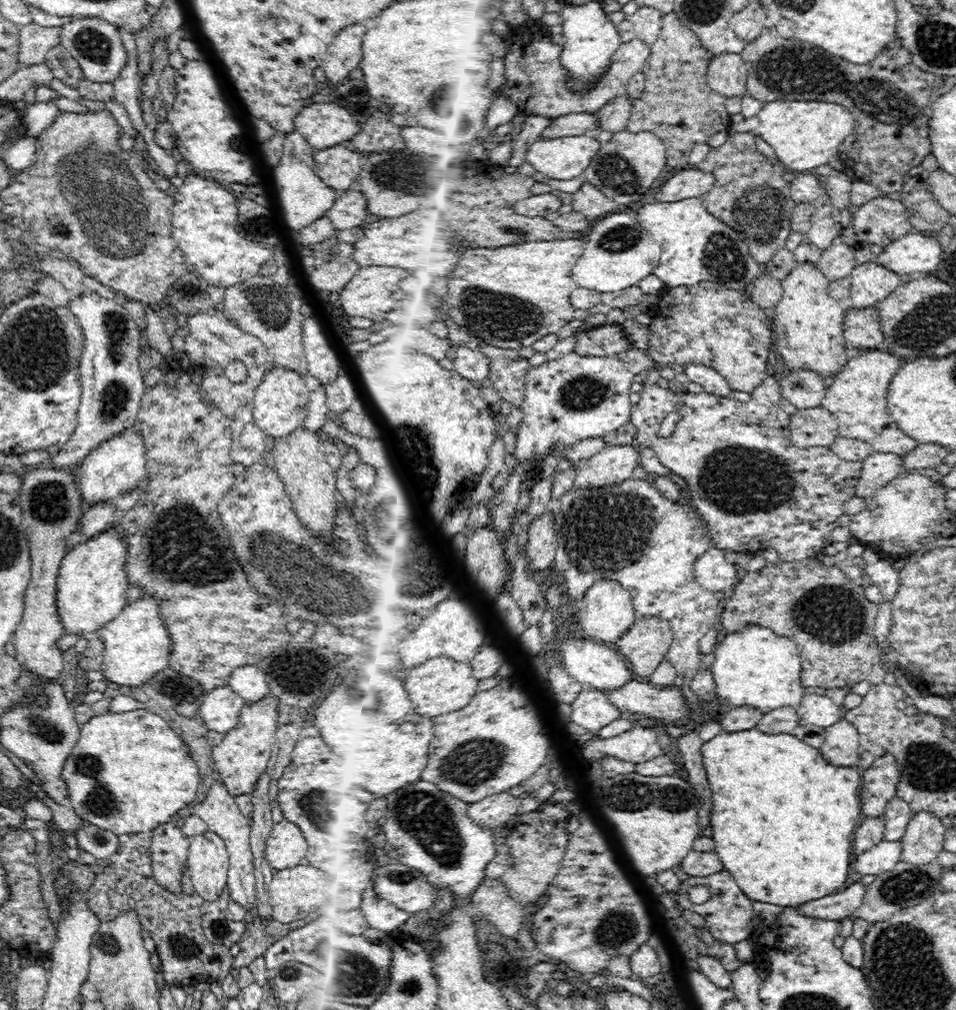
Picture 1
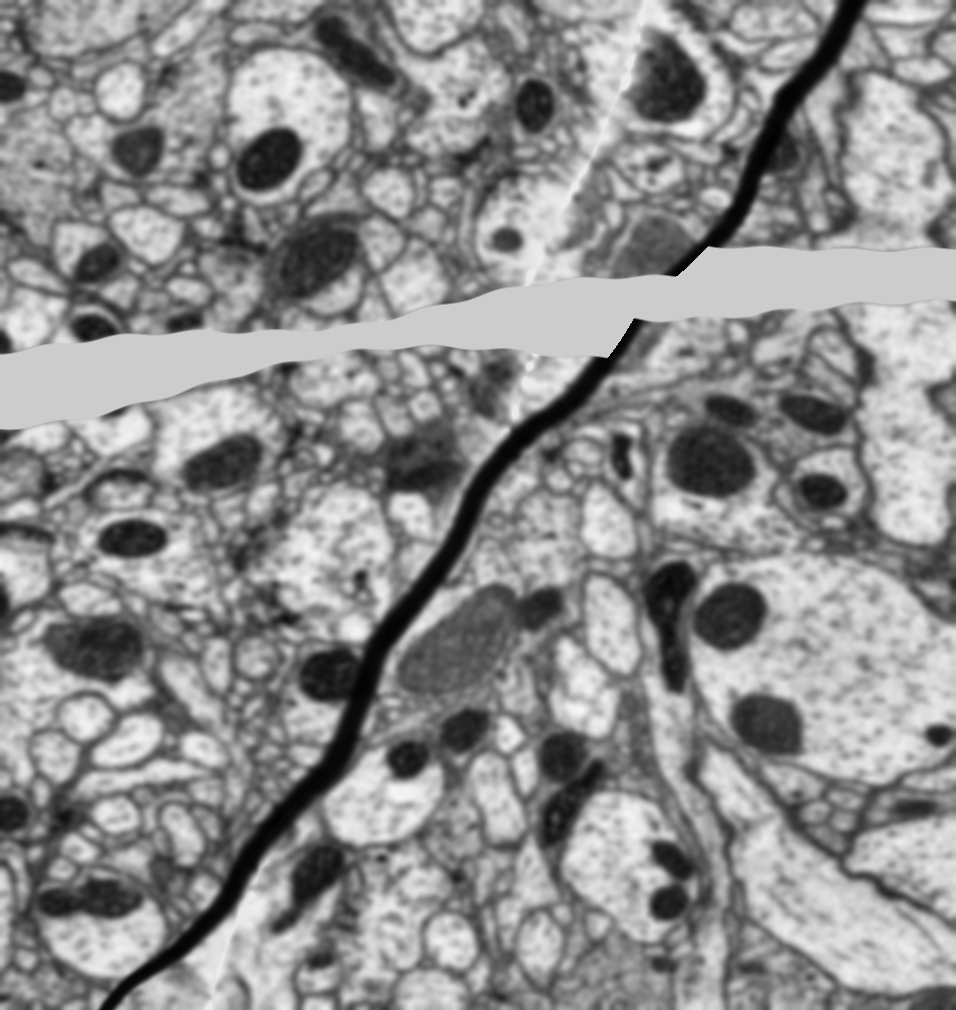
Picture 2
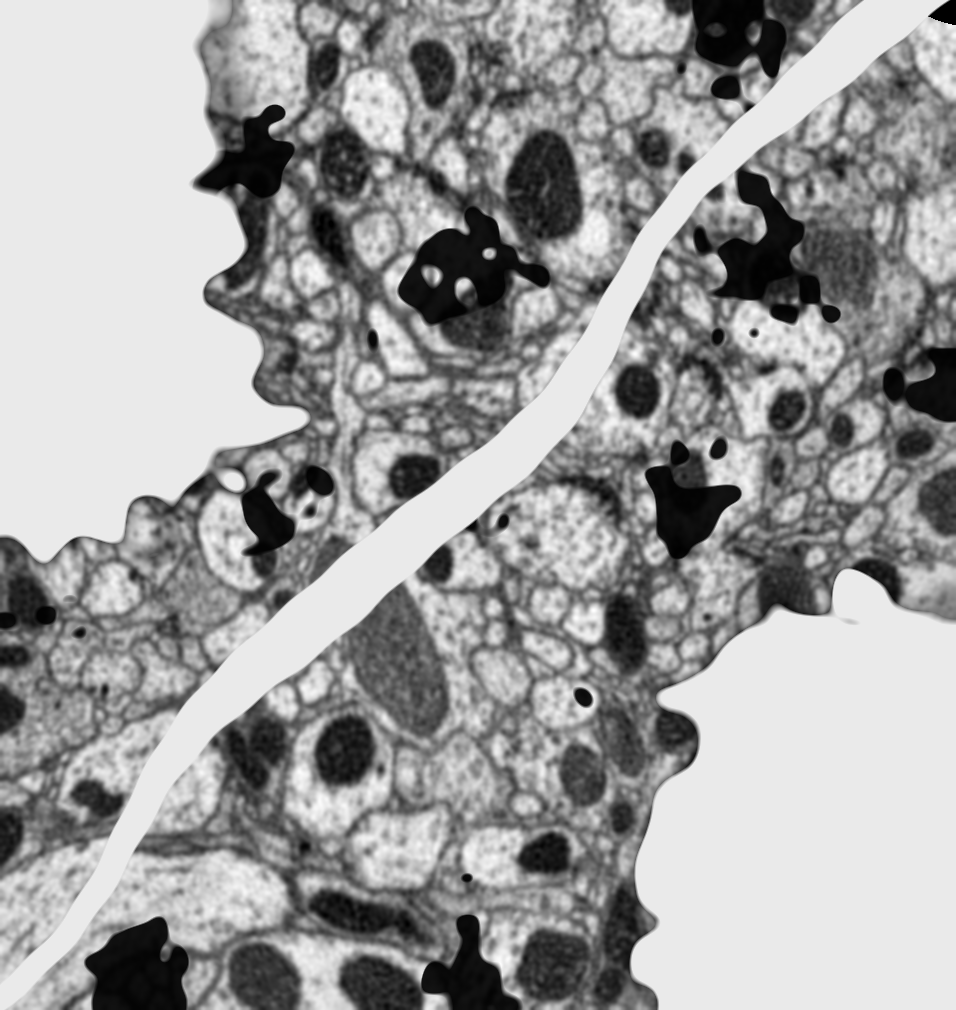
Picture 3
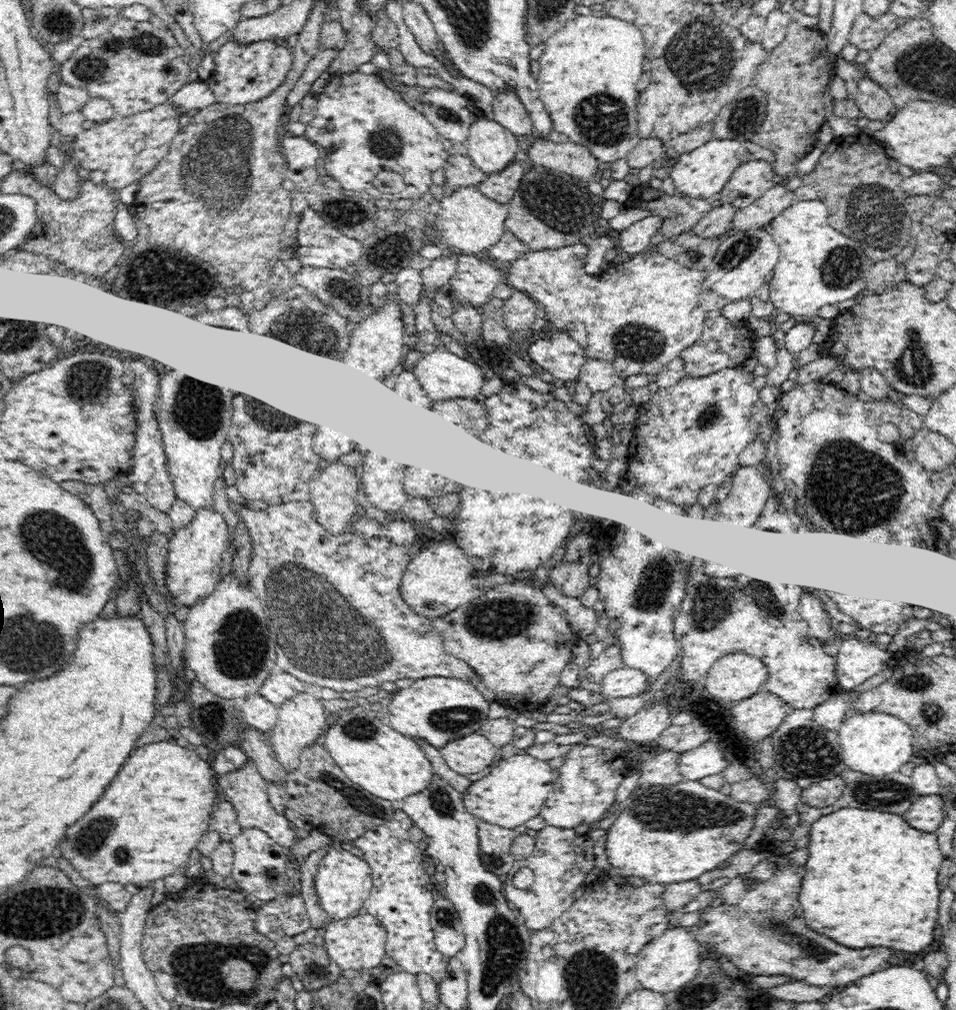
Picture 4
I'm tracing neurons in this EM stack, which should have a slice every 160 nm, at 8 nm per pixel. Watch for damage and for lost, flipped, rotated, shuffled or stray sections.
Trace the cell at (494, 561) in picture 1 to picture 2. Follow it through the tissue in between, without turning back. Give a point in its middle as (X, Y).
(257, 657)

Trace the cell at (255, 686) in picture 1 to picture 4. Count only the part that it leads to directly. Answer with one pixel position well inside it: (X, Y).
(277, 687)

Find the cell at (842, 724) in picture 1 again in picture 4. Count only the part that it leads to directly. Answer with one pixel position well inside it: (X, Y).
(926, 814)

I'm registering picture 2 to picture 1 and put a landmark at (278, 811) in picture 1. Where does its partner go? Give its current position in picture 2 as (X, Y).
(459, 903)

